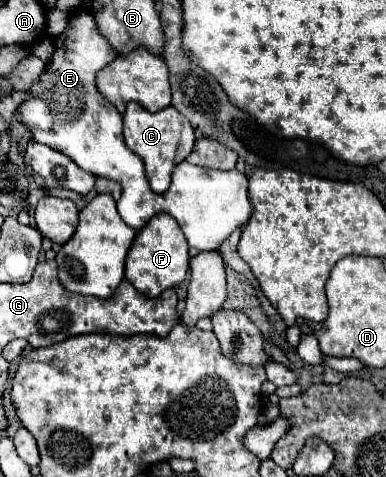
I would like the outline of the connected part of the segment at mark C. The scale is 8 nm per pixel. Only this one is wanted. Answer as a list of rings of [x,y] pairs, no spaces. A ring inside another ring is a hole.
[[[127,103],[127,111],[123,115],[123,135],[125,145],[143,159],[149,185],[155,193],[165,193],[169,189],[173,167],[185,161],[195,145],[195,133],[191,123],[175,107],[151,113],[145,111],[139,103]]]

